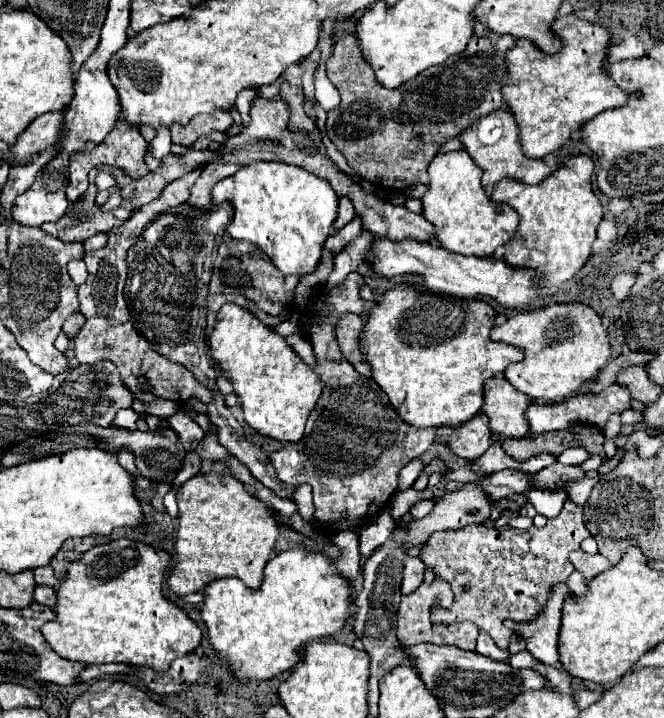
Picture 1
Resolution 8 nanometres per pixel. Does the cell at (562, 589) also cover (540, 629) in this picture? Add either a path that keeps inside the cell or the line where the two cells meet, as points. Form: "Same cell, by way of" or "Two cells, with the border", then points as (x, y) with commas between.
Same cell, by way of (553, 611)

